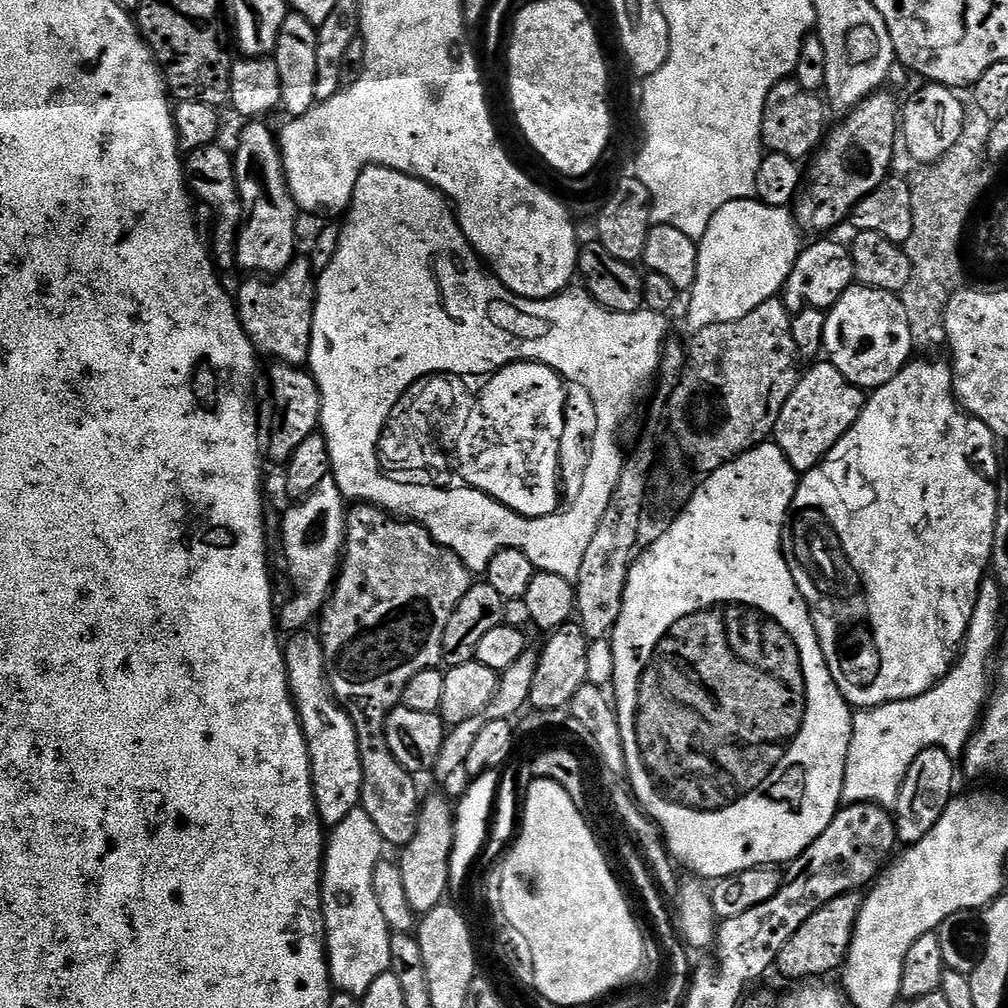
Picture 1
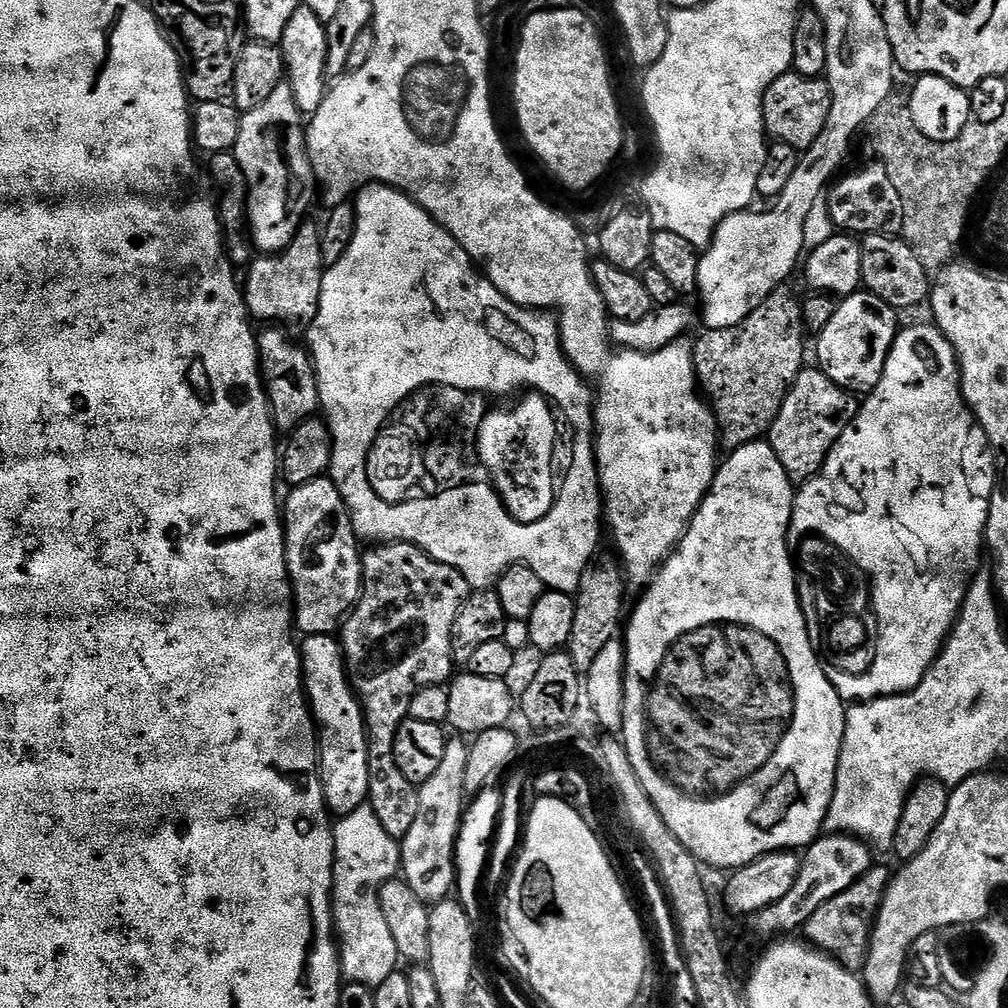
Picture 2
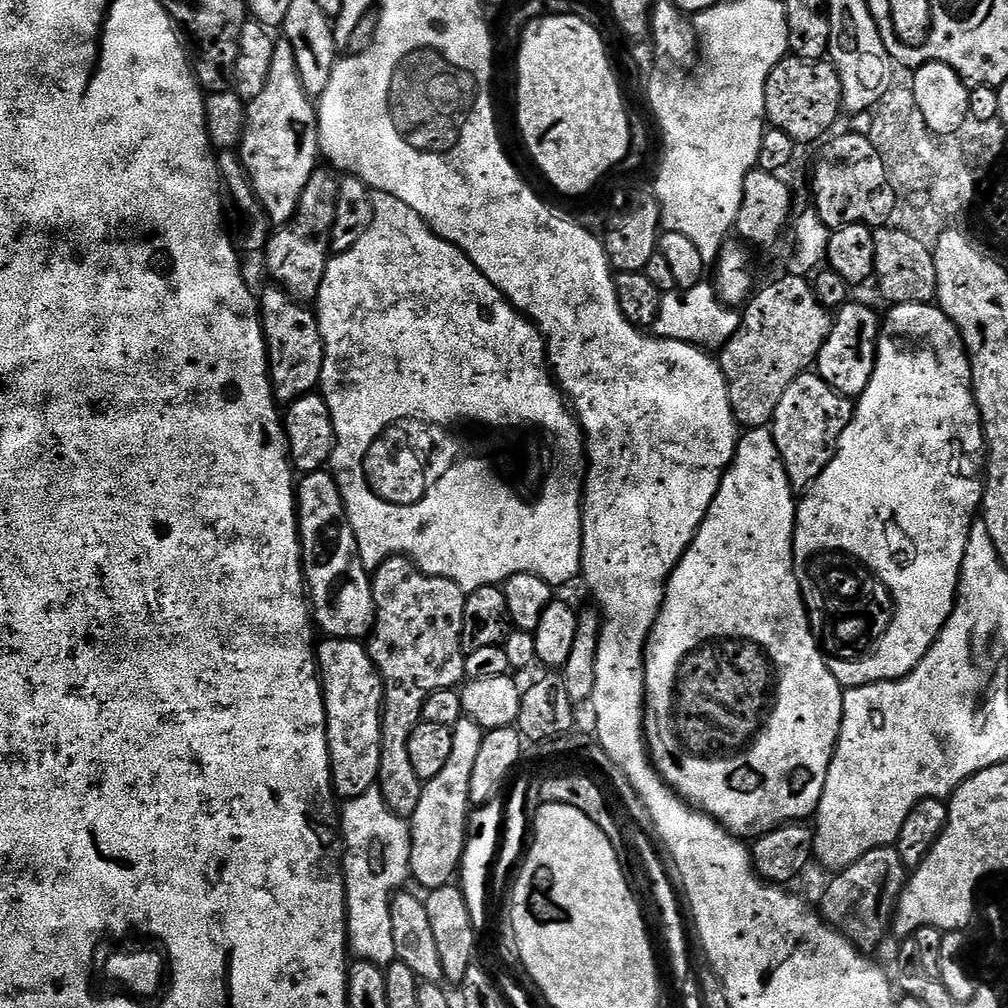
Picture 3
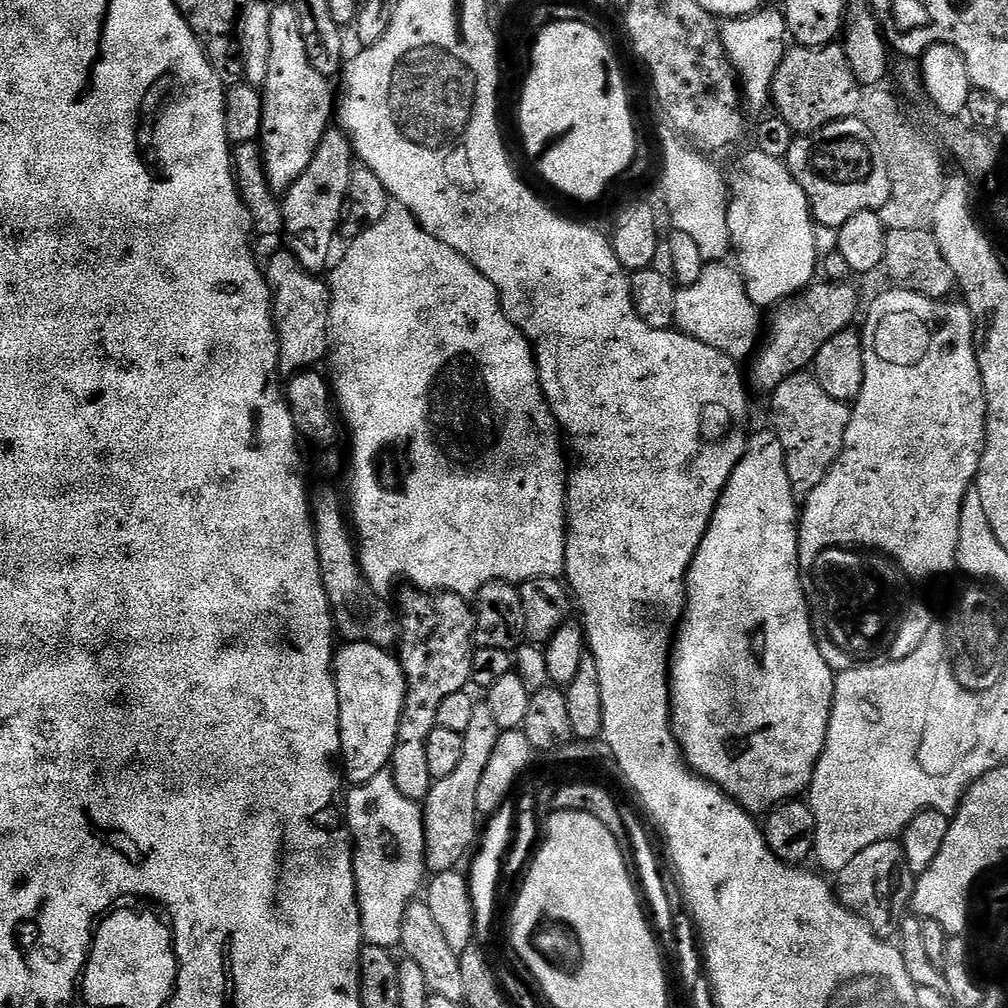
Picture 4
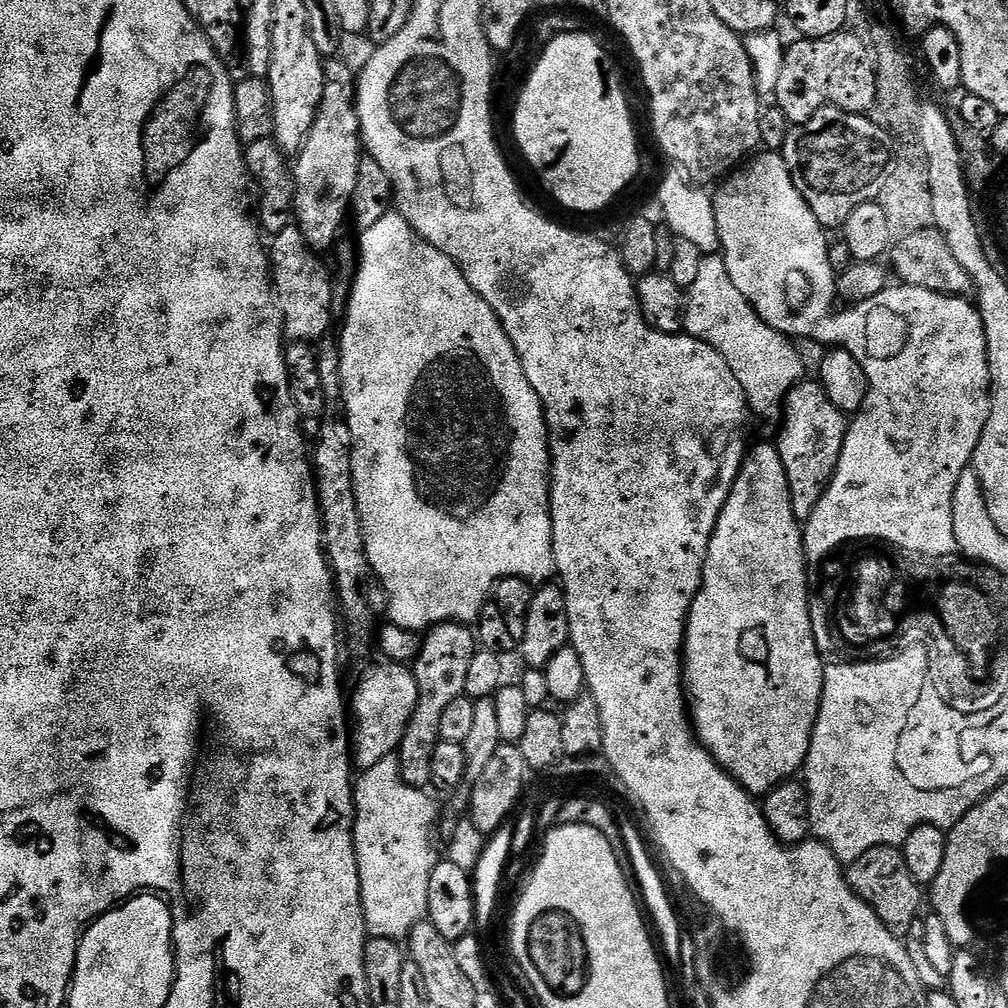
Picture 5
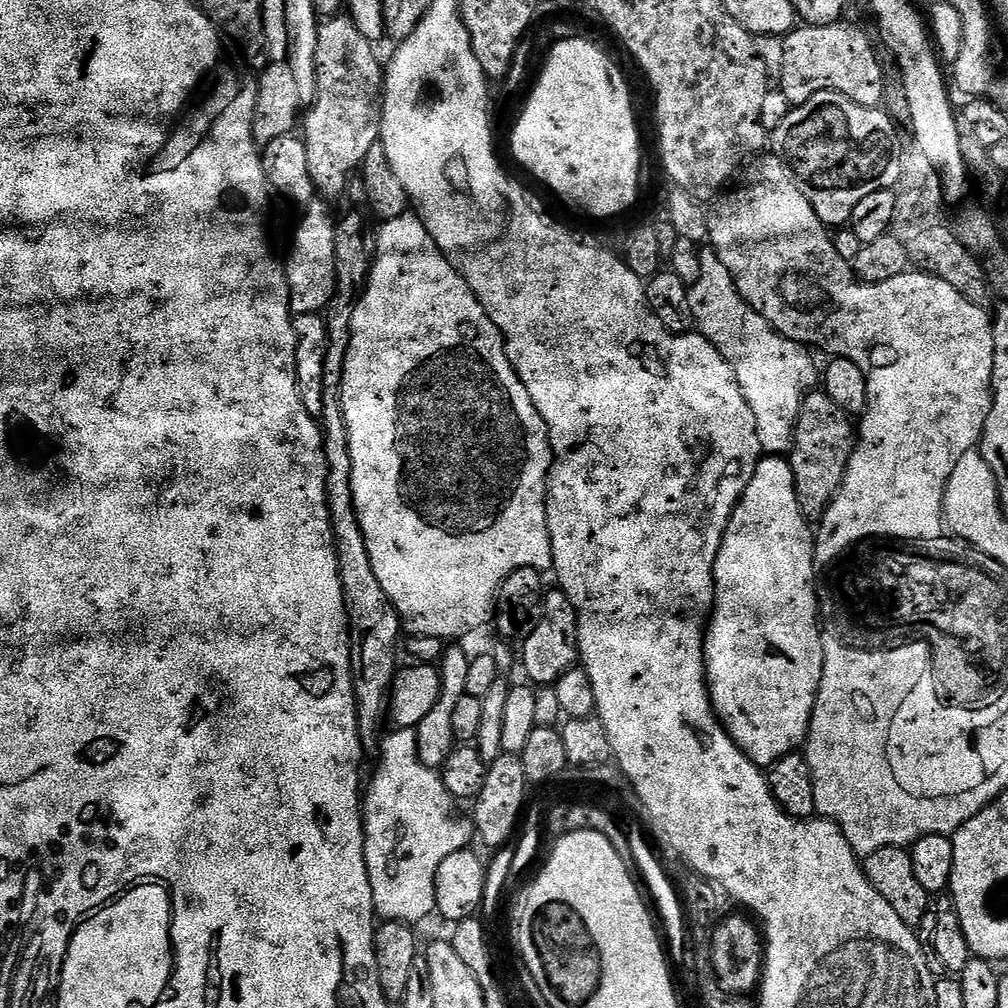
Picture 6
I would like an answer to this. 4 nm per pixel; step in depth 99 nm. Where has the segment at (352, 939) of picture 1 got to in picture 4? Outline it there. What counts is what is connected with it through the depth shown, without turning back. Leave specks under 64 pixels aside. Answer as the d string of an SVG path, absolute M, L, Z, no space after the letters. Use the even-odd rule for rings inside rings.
M388 770L374 774L370 782L353 787L351 791L348 808L346 804L346 827L354 845L352 865L356 879L356 901L360 907L360 935L364 944L395 949L402 934L402 914L406 914L406 906L417 899L419 892L416 891L419 888L421 891L426 880L424 813L417 801L402 798Z

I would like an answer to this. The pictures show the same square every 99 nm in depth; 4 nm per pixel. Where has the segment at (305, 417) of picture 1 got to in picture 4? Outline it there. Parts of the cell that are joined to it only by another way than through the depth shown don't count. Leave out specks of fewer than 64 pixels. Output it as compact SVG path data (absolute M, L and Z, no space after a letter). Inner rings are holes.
M276 252L266 264L266 279L272 292L272 320L276 324L276 340L280 343L281 377L291 378L299 372L317 367L320 359L330 352L330 325L328 315L332 294L319 275L310 273L294 258L292 252Z

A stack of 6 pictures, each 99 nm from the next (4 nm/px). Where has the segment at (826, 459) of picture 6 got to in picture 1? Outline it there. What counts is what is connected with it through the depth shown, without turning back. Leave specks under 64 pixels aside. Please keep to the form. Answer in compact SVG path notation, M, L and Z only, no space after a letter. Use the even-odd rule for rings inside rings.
M816 362L808 373L801 375L796 381L796 388L786 398L786 406L782 406L782 414L778 414L778 422L774 433L774 442L786 454L790 466L803 474L816 468L830 450L858 422L864 409L865 389L856 388L832 364Z

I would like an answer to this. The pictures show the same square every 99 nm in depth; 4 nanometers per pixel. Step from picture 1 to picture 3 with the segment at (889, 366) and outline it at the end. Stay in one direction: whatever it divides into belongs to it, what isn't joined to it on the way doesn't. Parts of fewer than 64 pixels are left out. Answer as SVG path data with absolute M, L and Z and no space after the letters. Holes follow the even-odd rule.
M848 302L835 313L832 329L816 357L815 371L843 396L858 398L866 390L876 365L876 344L880 341L881 317L876 317L872 308L864 304Z

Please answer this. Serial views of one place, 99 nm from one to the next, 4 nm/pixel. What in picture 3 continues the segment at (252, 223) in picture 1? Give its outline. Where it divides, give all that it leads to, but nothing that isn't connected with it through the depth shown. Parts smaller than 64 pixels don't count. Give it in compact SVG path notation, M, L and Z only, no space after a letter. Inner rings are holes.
M285 38L276 40L274 58L270 61L270 78L266 78L266 86L258 98L247 101L246 130L242 134L242 142L238 155L250 182L254 186L254 194L263 206L273 225L279 226L290 222L298 210L298 202L302 198L302 190L306 190L306 182L310 182L310 174L318 167L320 155L320 118L313 97L308 96L299 77L295 64L295 52L290 41Z

